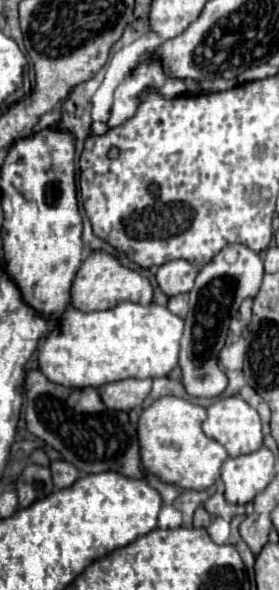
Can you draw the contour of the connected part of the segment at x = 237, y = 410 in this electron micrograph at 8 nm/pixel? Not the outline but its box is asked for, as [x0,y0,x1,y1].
[203,395,263,457]

